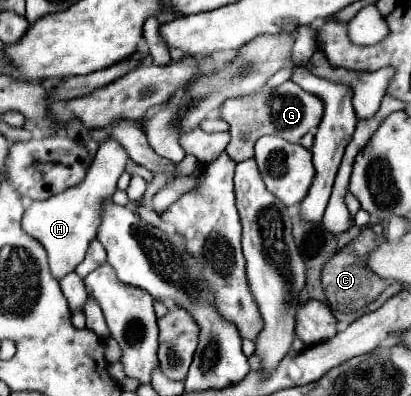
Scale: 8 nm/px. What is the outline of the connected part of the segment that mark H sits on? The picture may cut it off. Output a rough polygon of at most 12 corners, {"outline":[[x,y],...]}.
{"outline":[[100,143],[84,183],[32,201],[22,227],[62,279],[98,235],[128,153]]}

